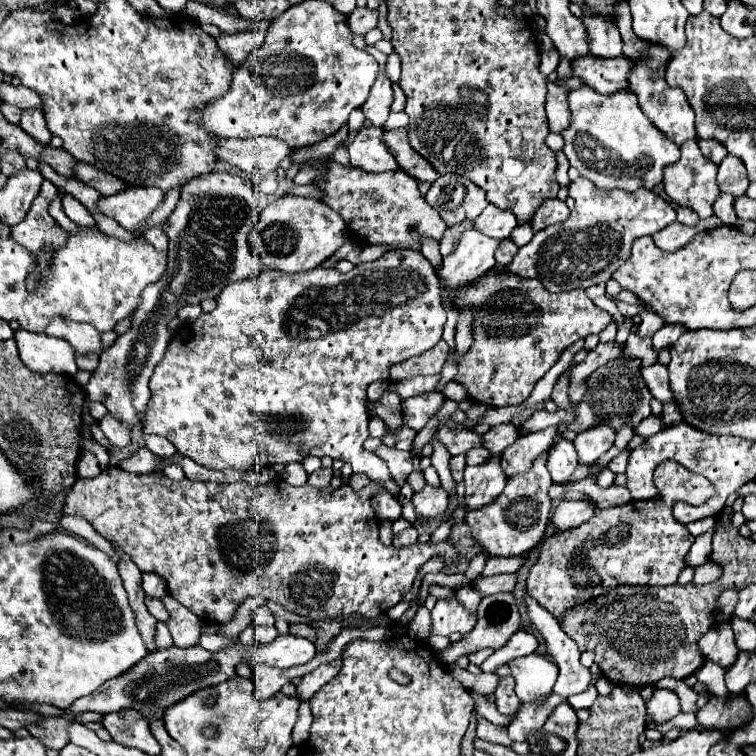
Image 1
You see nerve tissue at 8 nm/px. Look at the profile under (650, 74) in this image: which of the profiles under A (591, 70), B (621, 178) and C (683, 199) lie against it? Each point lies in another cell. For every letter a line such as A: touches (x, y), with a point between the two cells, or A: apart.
A: touches (628, 73)
B: touches (650, 119)
C: touches (687, 139)

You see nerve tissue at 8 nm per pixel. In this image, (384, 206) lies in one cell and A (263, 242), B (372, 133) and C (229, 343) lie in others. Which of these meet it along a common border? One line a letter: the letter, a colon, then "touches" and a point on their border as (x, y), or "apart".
A: touches (338, 214)
B: touches (372, 172)
C: touches (406, 247)

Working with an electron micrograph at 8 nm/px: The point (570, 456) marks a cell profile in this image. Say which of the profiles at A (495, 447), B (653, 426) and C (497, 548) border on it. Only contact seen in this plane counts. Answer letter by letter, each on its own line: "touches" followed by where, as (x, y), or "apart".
A: apart
B: apart
C: touches (548, 469)

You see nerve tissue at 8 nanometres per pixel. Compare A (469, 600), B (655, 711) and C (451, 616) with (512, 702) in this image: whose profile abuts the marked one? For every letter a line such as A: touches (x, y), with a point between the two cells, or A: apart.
A: apart
B: apart
C: apart

